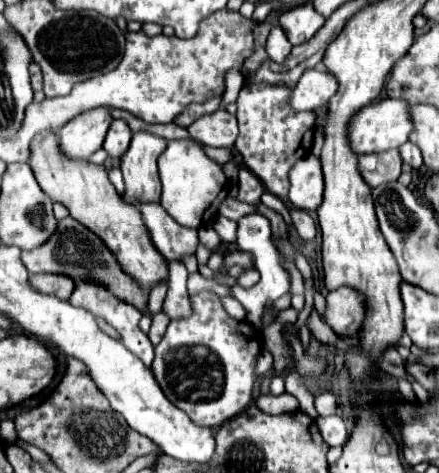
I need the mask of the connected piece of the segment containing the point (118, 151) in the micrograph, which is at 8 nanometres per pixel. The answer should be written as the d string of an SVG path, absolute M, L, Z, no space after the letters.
M115 119L111 123L111 127L109 127L109 131L107 131L103 149L109 153L109 157L119 159L127 151L129 143L131 143L131 129L129 129L129 125L125 121L121 121L121 119Z

